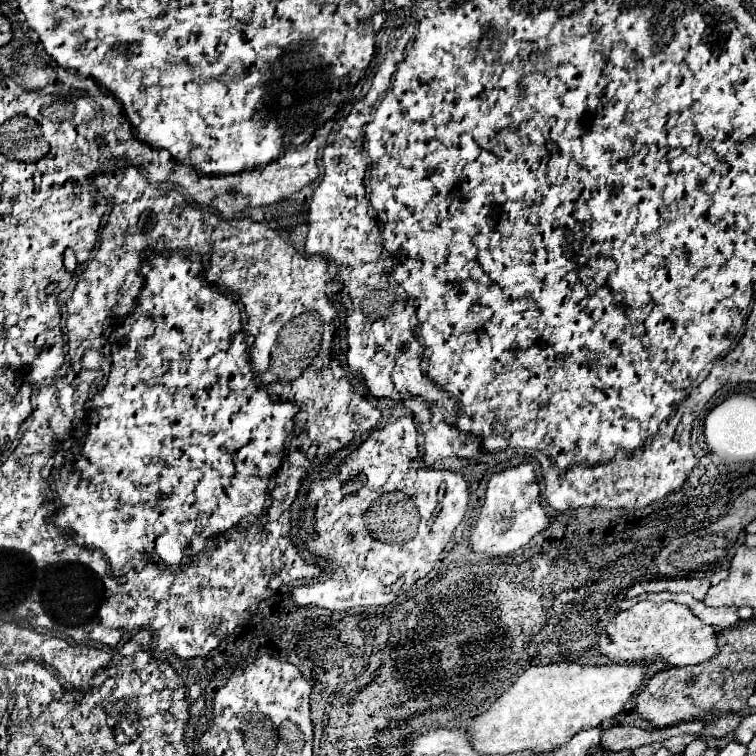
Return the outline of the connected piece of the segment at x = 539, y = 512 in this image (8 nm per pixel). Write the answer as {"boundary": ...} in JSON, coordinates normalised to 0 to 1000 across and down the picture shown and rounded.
{"boundary":[[[688,612],[683,618],[667,618],[646,634],[643,663],[630,692],[622,700],[619,721],[630,731],[643,734],[669,734],[693,724],[709,705],[725,697],[728,687],[714,668],[714,644],[701,612]]]}

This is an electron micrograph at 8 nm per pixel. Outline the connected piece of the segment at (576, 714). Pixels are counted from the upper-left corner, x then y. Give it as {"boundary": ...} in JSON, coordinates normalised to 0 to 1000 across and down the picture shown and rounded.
{"boundary":[[[728,877],[728,880],[704,880],[635,946],[627,946],[614,967],[624,978],[624,988],[635,996],[672,999],[683,993],[730,993],[741,985],[749,985],[765,967],[791,962],[796,954],[817,946],[828,927],[844,914],[854,893],[852,880],[759,880],[759,877]]]}

